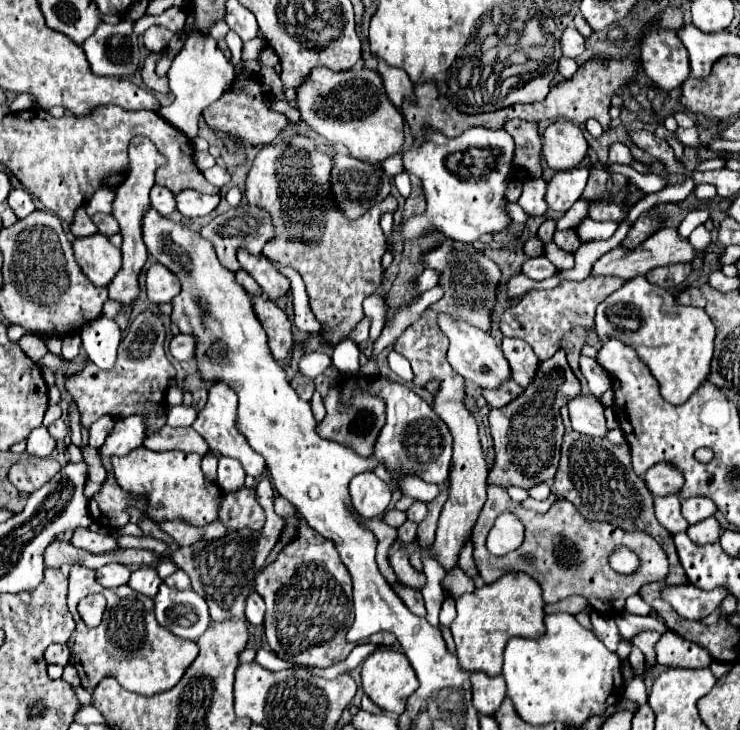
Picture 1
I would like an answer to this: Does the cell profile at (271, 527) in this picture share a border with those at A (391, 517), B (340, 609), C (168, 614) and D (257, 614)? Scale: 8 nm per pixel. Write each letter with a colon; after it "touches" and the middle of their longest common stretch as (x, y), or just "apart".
A: apart
B: touches (256, 576)
C: touches (204, 599)
D: touches (245, 602)

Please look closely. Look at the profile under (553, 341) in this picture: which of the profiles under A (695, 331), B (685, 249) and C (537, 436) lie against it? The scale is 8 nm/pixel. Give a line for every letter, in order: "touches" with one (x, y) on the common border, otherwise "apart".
A: touches (603, 300)
B: touches (610, 275)
C: touches (551, 356)

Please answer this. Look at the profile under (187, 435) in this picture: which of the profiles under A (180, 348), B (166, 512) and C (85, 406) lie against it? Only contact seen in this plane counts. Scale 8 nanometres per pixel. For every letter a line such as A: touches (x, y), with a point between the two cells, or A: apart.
A: apart
B: touches (172, 449)
C: touches (156, 430)

